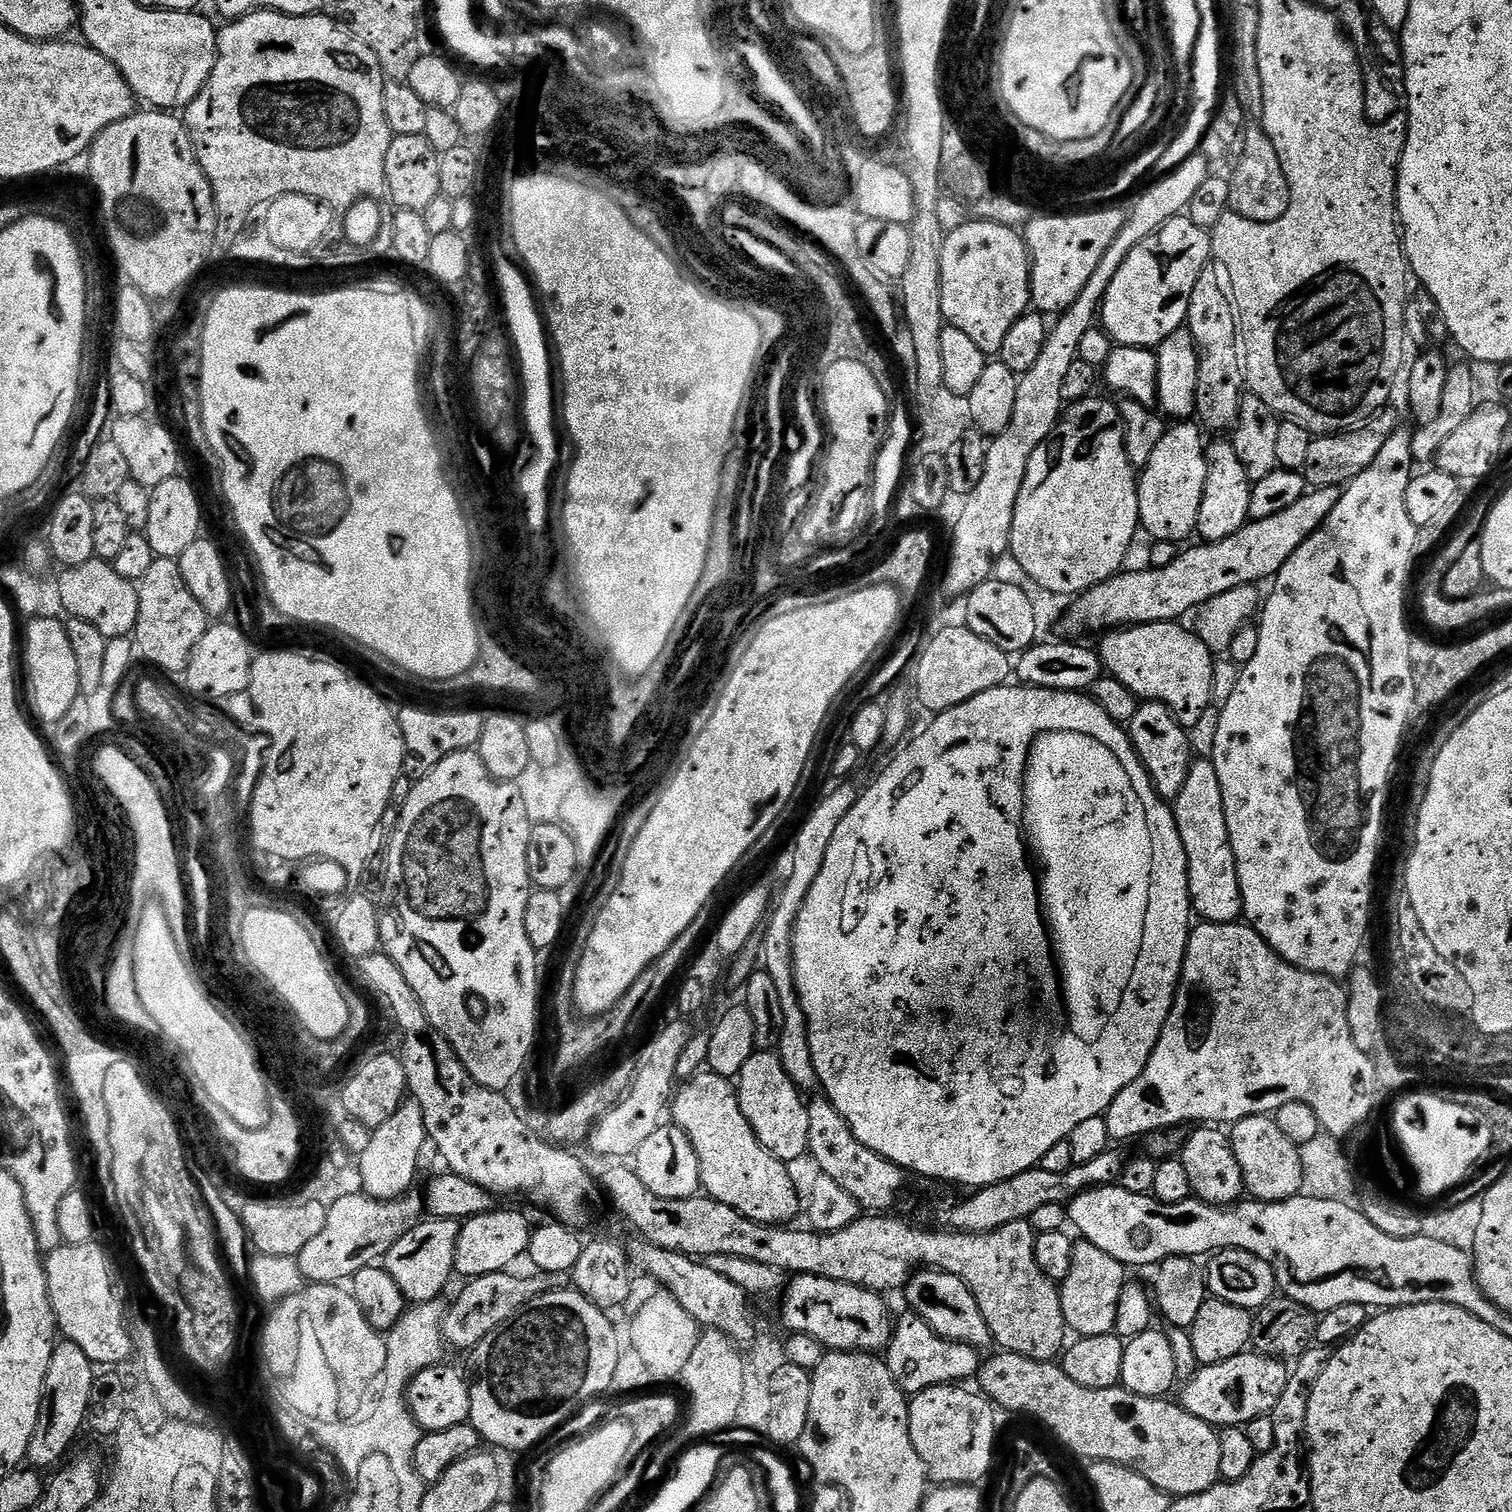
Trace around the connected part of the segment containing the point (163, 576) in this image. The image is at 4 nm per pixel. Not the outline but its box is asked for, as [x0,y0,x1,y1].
[134,556,210,674]

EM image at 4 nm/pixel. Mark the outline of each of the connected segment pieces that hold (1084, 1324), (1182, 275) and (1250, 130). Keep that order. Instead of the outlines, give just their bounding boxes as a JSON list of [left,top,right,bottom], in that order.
[[1058,1239,1126,1337],[1098,214,1212,349],[1228,124,1289,222]]

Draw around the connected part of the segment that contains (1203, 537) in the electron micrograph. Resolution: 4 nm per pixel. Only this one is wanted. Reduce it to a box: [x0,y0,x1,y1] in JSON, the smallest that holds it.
[1195,439,1253,542]

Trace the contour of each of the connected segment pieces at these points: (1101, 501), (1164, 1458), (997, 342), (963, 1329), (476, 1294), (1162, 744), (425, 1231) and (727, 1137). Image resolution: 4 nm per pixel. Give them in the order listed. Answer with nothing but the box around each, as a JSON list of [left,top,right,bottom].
[[1010,399,1141,598],[978,1350,1221,1498],[940,219,1032,357],[902,1266,993,1350],[441,1271,571,1350],[1126,700,1194,802],[382,1219,461,1305],[670,1070,802,1226]]

